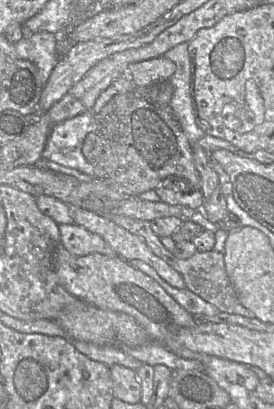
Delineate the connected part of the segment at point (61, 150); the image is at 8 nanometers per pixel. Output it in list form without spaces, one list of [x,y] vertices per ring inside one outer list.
[[[87,111],[56,124],[47,139],[42,159],[94,177],[94,169],[82,153],[82,145],[92,130],[94,114]]]

